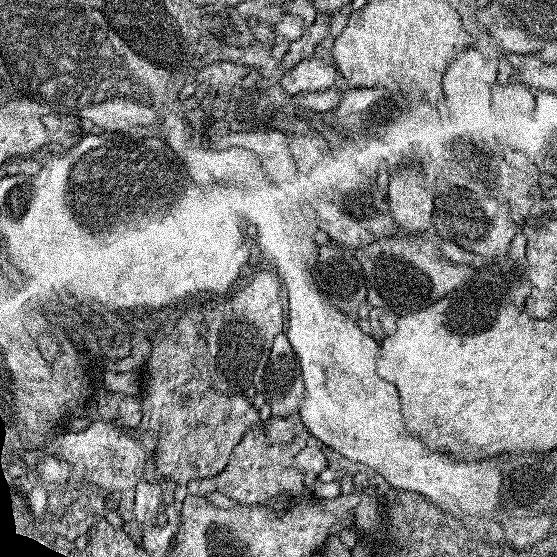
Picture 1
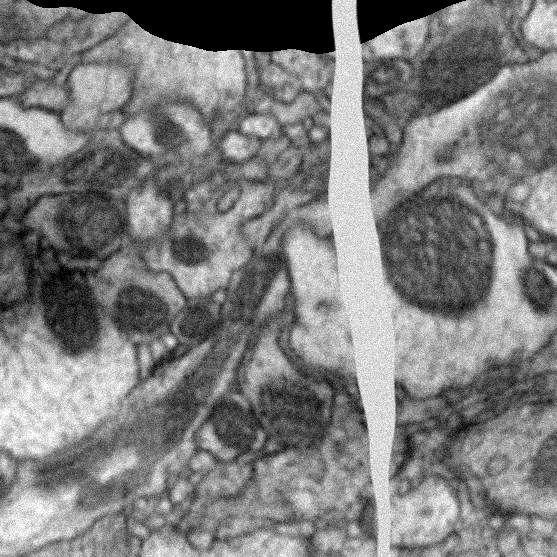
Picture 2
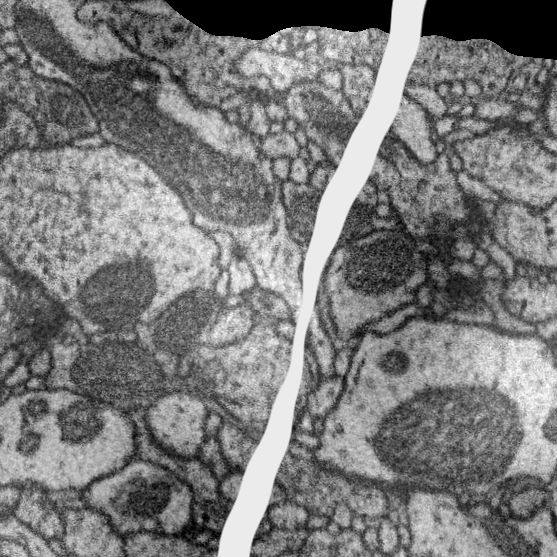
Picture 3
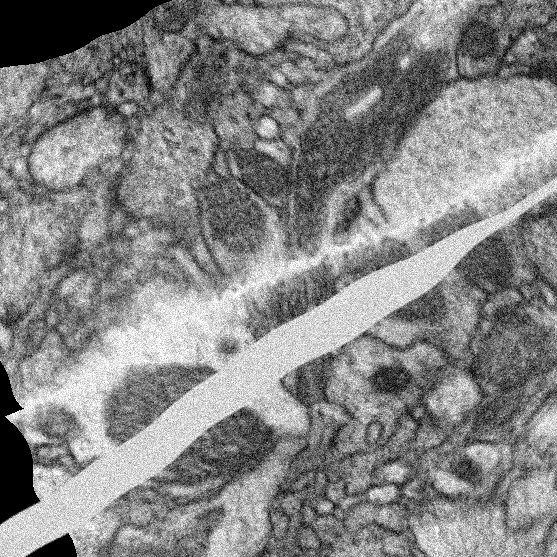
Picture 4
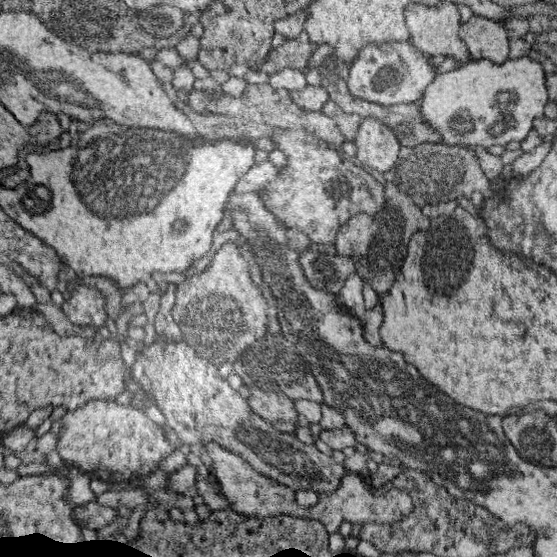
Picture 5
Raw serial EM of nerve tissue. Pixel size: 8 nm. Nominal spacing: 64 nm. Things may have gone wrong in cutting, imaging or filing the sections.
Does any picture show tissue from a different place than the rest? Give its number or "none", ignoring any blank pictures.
none

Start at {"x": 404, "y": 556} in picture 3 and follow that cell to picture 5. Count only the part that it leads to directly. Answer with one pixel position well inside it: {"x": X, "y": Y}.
{"x": 168, "y": 56}

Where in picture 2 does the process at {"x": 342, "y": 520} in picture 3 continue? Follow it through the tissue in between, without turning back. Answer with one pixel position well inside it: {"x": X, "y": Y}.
{"x": 289, "y": 162}

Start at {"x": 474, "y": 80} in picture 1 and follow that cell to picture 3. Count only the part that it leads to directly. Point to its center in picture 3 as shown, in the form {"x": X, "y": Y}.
{"x": 87, "y": 535}

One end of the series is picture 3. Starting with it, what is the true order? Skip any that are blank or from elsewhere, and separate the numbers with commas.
3, 5, 4, 2, 1

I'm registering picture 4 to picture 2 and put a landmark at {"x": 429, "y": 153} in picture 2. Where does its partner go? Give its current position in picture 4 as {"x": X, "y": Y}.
{"x": 234, "y": 511}

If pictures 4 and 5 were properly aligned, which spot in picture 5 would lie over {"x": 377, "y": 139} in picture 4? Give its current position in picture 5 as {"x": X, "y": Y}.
{"x": 402, "y": 389}

